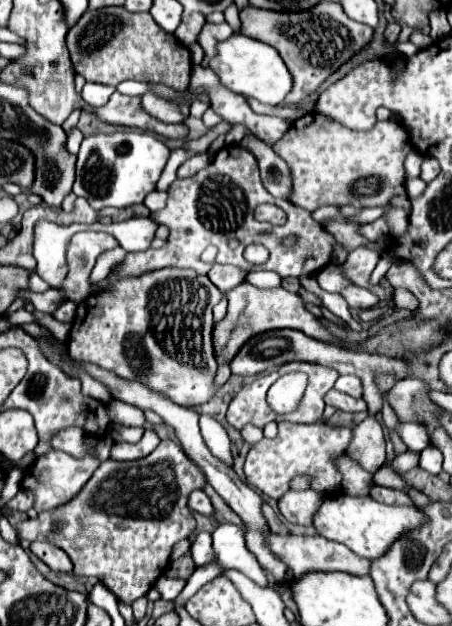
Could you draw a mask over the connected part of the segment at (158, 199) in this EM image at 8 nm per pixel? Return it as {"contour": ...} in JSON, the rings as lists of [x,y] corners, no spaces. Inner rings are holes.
{"contour":[[[152,191],[152,193],[148,193],[148,195],[146,195],[144,205],[146,205],[150,211],[164,209],[164,207],[166,207],[166,201],[168,201],[166,197],[168,197],[168,193],[164,193],[164,191]]]}

